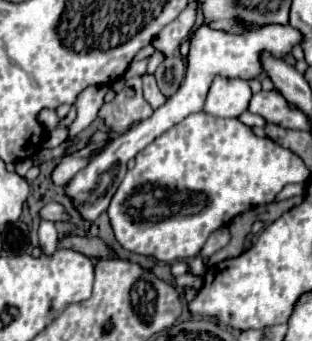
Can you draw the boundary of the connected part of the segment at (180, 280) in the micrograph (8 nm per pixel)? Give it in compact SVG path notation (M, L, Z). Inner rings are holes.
M190 273L174 277L174 282L177 287L194 287L194 289L202 287L202 279L196 275L190 275Z

